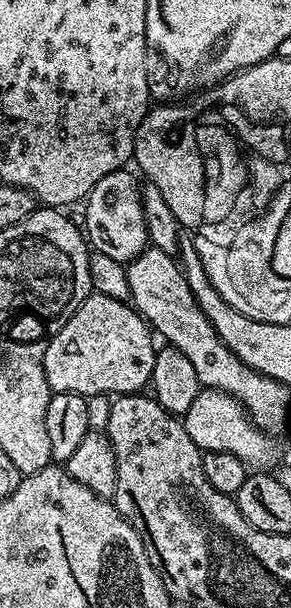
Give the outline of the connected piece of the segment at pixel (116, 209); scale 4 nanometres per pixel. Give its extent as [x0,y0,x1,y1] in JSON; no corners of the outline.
[85,168,149,264]

